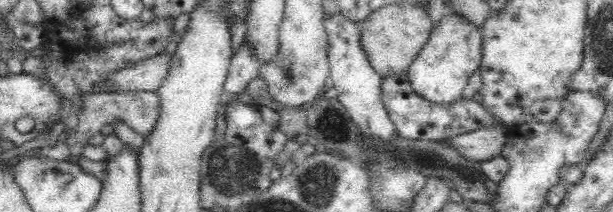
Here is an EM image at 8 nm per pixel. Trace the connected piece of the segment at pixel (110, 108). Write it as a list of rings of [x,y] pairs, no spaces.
[[[126,90],[116,91],[114,93],[100,93],[83,96],[83,105],[79,114],[78,128],[74,134],[67,139],[69,152],[74,153],[81,158],[80,152],[88,144],[88,140],[101,131],[102,126],[116,123],[128,125],[136,135],[142,135],[146,138],[154,128],[161,109],[161,98],[157,91],[146,90]]]

